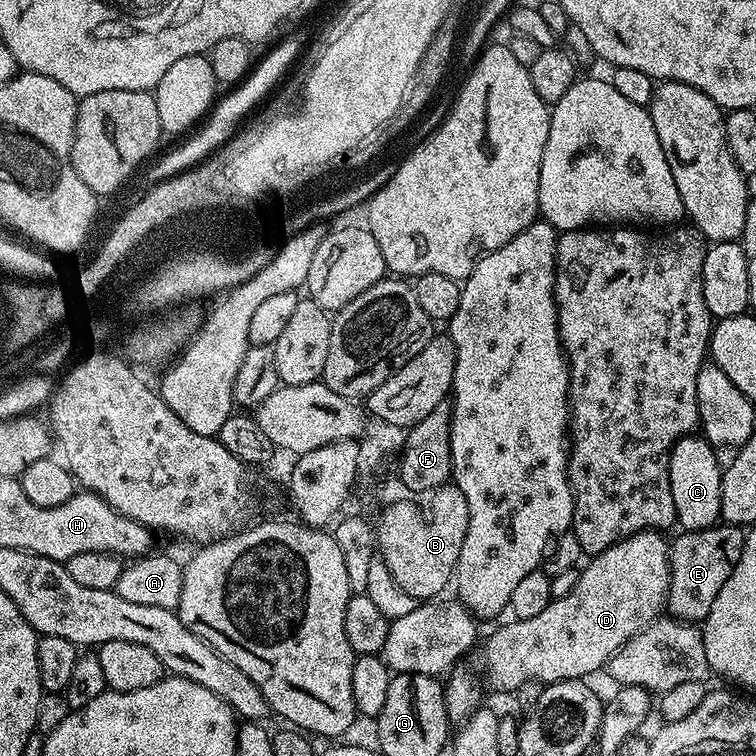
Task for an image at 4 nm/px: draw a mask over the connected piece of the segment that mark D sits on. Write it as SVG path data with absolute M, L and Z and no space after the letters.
M649 530L619 540L614 546L591 557L588 565L583 565L578 582L574 582L574 590L570 590L566 598L552 599L546 610L534 614L534 618L512 618L509 624L502 625L484 644L484 672L488 675L489 686L500 692L512 692L531 680L547 686L560 680L584 680L591 672L600 672L619 648L665 611L670 544L660 536L663 535L659 531Z

